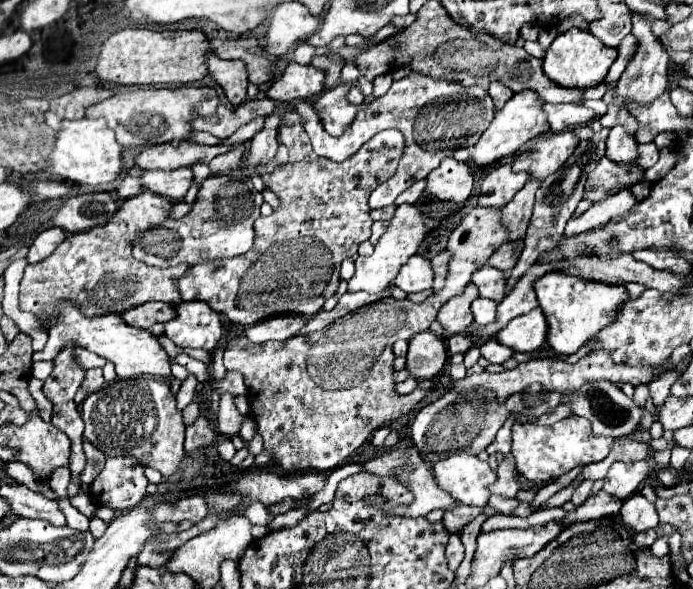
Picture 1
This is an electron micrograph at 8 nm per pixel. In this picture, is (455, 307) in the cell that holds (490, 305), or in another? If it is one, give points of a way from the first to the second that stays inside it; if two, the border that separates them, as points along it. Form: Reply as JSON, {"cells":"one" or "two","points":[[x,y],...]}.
{"cells":"two","points":[[474,326],[472,305],[473,301],[479,297]]}

